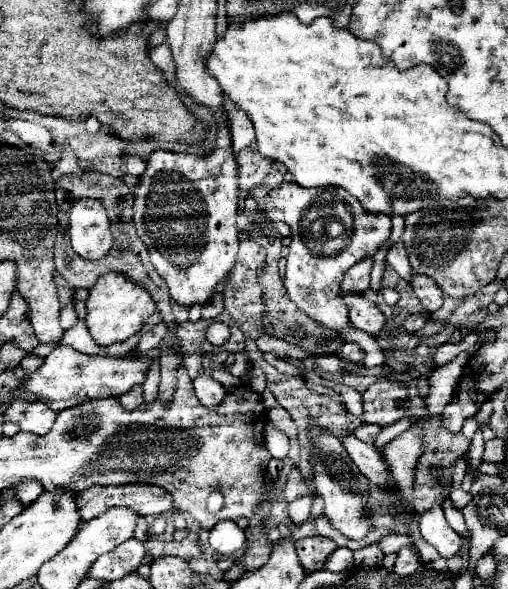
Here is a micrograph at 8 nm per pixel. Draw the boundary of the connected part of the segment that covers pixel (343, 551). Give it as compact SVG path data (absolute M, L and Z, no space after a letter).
M338 547L328 558L324 570L345 573L353 566L353 552L346 547Z

